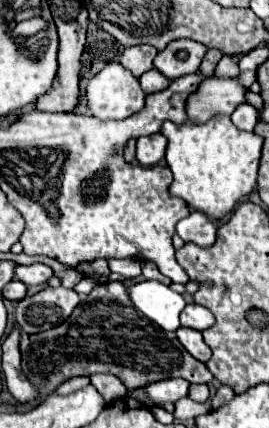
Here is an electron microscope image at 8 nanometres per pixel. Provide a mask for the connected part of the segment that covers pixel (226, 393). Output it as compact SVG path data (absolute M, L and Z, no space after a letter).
M222 385L222 387L216 391L216 395L210 399L210 403L212 403L212 409L218 409L218 407L222 407L222 405L224 405L224 403L228 403L232 397L234 397L234 391L232 391L230 387Z

